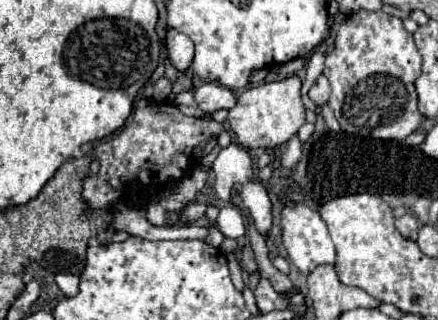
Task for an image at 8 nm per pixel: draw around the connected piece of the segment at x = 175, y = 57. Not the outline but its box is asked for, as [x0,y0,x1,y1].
[165,28,193,72]

